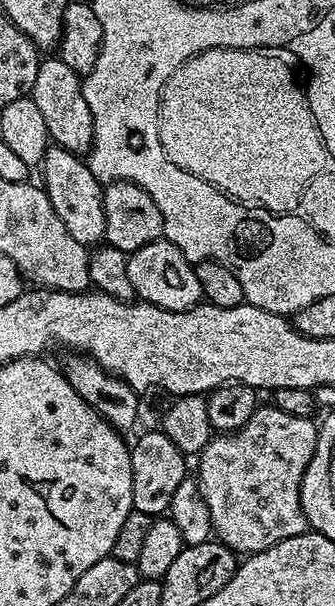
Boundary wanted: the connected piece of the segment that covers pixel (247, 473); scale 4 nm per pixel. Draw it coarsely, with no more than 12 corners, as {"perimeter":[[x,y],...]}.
{"perimeter":[[260,406],[196,479],[235,554],[308,530],[311,417]]}

